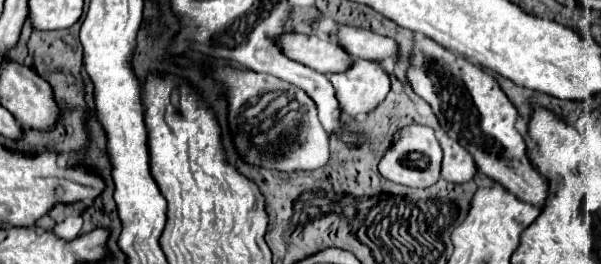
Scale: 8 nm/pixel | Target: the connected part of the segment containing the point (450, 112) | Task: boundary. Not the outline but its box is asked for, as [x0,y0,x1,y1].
[406,34,546,208]

